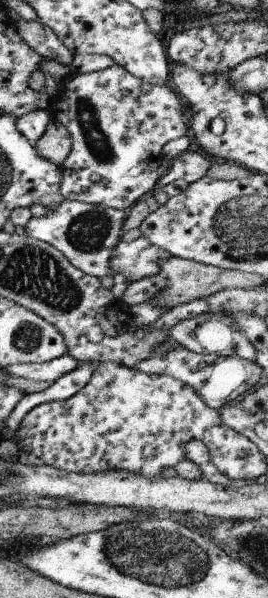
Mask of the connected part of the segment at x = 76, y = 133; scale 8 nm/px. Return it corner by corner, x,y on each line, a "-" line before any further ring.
116,63
114,66
110,66
103,70
90,72
86,74
74,73
70,80
66,80
60,84
60,94
64,96
50,96
47,112
51,120
60,122
66,130
68,130
72,138
72,148
68,158
61,164
62,170
62,184
60,184
60,194
64,196
64,199
70,201
80,201
86,203
92,203
96,205
102,205
106,207
112,207
121,211
129,211
131,206
134,205
139,198
142,198
146,193
152,193
154,186
157,184
158,172
156,172
157,166
160,166
159,160
163,158
163,148
167,142
172,139
182,138
185,136
189,127
187,122
184,122
184,112
182,112
182,102
178,99
176,93
174,93
168,86
152,86
136,76
132,76
126,68
118,66

